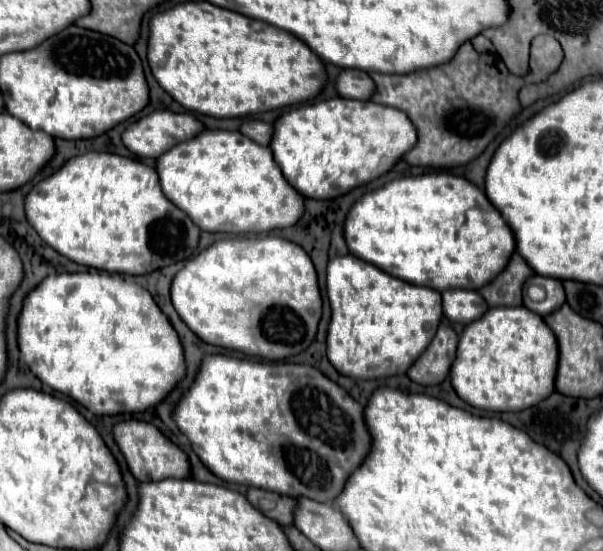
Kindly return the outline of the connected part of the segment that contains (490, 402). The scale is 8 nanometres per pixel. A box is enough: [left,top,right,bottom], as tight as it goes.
[451,308,557,412]

